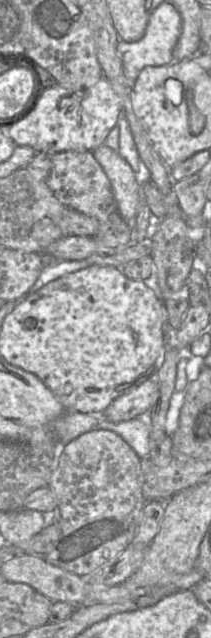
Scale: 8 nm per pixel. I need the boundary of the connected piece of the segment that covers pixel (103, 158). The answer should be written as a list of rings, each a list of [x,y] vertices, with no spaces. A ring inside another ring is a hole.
[[[102,144],[92,152],[111,183],[120,216],[125,222],[133,222],[140,197],[138,177],[118,151]]]

